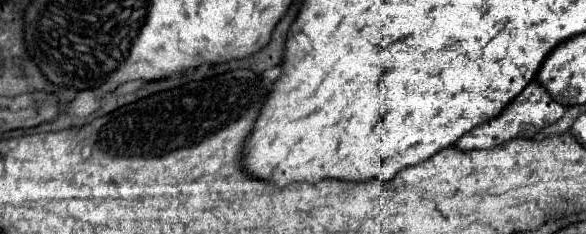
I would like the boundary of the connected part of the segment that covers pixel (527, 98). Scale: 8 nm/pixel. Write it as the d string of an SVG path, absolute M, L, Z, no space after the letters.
M531 81L503 111L499 117L495 117L493 121L487 121L485 125L479 125L477 129L471 129L469 133L465 133L465 137L461 137L455 145L459 149L491 149L497 147L513 137L533 137L537 131L545 129L547 125L555 123L559 117L563 117L565 113L565 105L561 105L559 101L553 101L553 97L549 95L549 91L545 87L539 85L539 81Z

